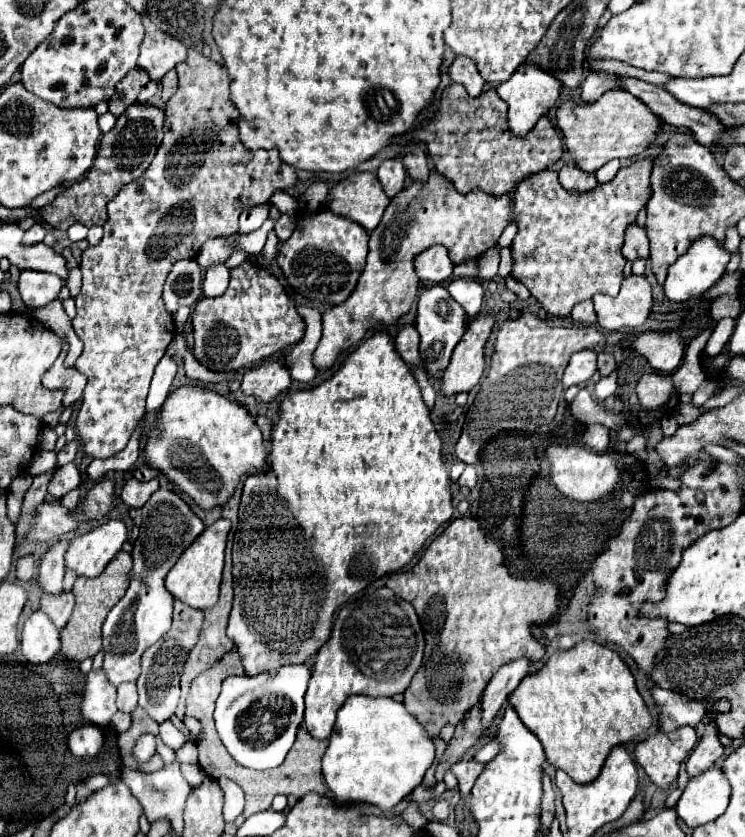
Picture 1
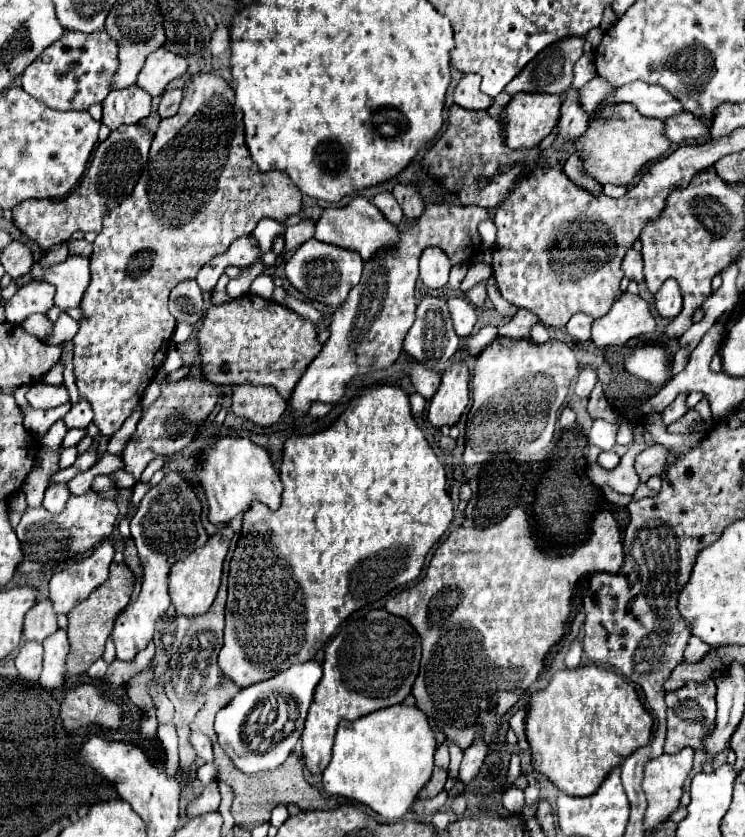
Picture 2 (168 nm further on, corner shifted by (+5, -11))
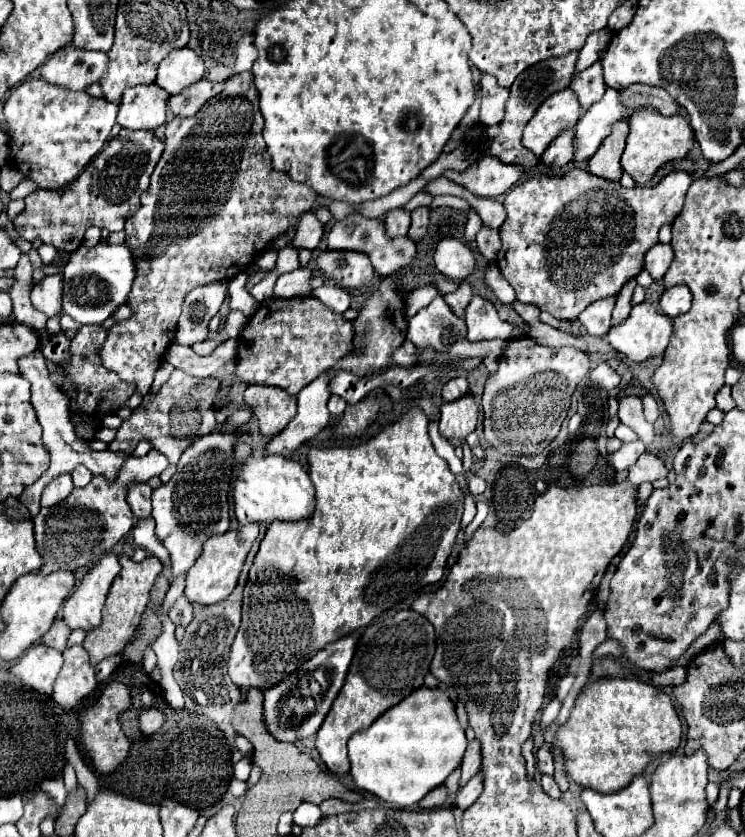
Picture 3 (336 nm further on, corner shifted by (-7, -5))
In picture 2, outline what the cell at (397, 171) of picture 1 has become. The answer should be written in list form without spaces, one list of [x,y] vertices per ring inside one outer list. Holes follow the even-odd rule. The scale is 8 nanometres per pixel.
[[[380,193],[380,195],[376,195],[374,197],[374,201],[372,201],[376,207],[378,207],[378,211],[392,223],[392,225],[400,225],[402,223],[402,209],[400,209],[400,205],[398,205],[398,201],[394,199],[394,195],[392,193]]]

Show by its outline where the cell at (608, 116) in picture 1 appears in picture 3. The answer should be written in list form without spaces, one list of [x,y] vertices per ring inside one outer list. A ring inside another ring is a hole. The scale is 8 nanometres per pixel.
[[[646,107],[634,111],[628,117],[628,127],[630,127],[630,135],[626,139],[626,149],[622,153],[622,169],[630,173],[630,177],[638,185],[644,185],[660,165],[674,159],[682,159],[692,149],[692,141],[694,141],[692,129],[682,115],[664,117],[656,109]]]

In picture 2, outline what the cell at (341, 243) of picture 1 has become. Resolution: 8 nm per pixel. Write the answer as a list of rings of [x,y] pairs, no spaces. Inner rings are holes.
[[[316,239],[300,245],[286,263],[286,279],[308,299],[324,305],[342,305],[362,275],[362,257],[356,251],[340,249]]]

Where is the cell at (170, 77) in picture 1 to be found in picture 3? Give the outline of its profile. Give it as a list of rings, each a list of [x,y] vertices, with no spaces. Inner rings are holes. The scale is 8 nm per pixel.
[[[202,79],[200,83],[194,83],[192,87],[186,87],[184,91],[172,95],[168,99],[168,105],[172,113],[178,117],[192,117],[210,97],[218,95],[220,91],[222,91],[222,83],[210,83]]]

